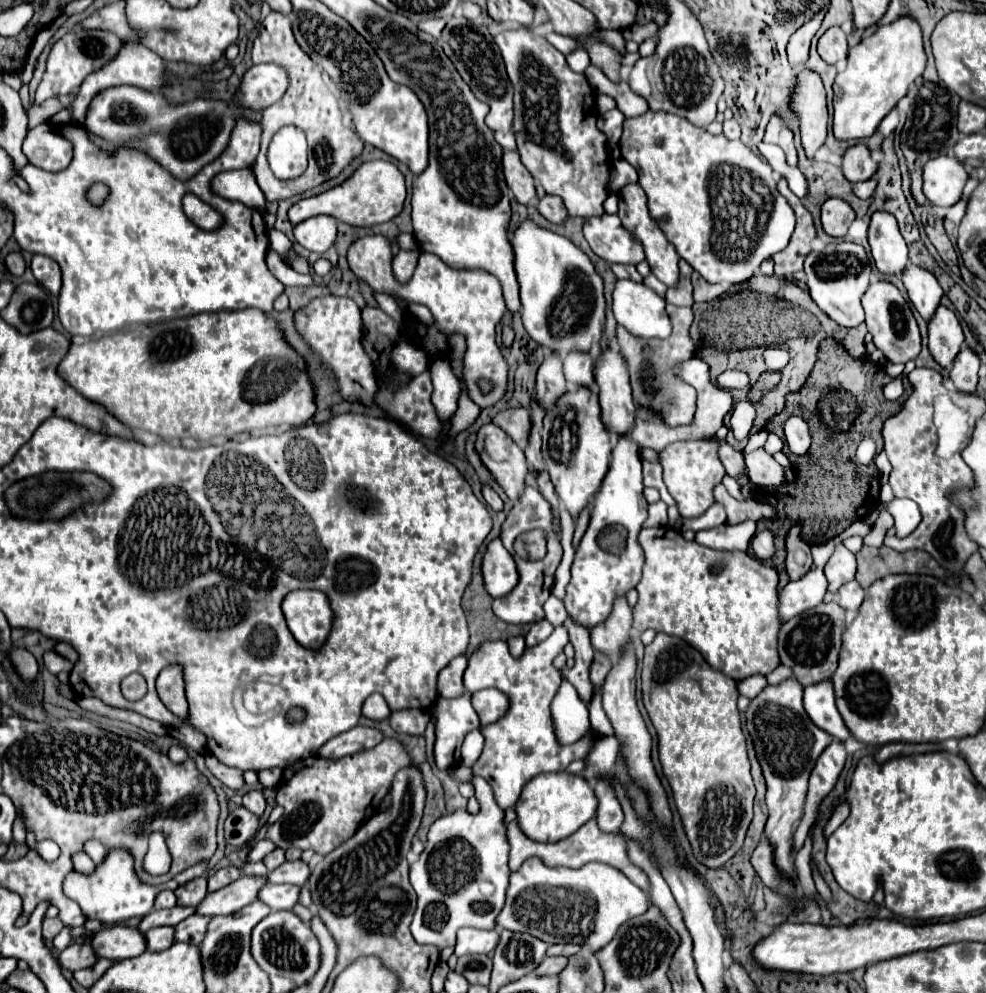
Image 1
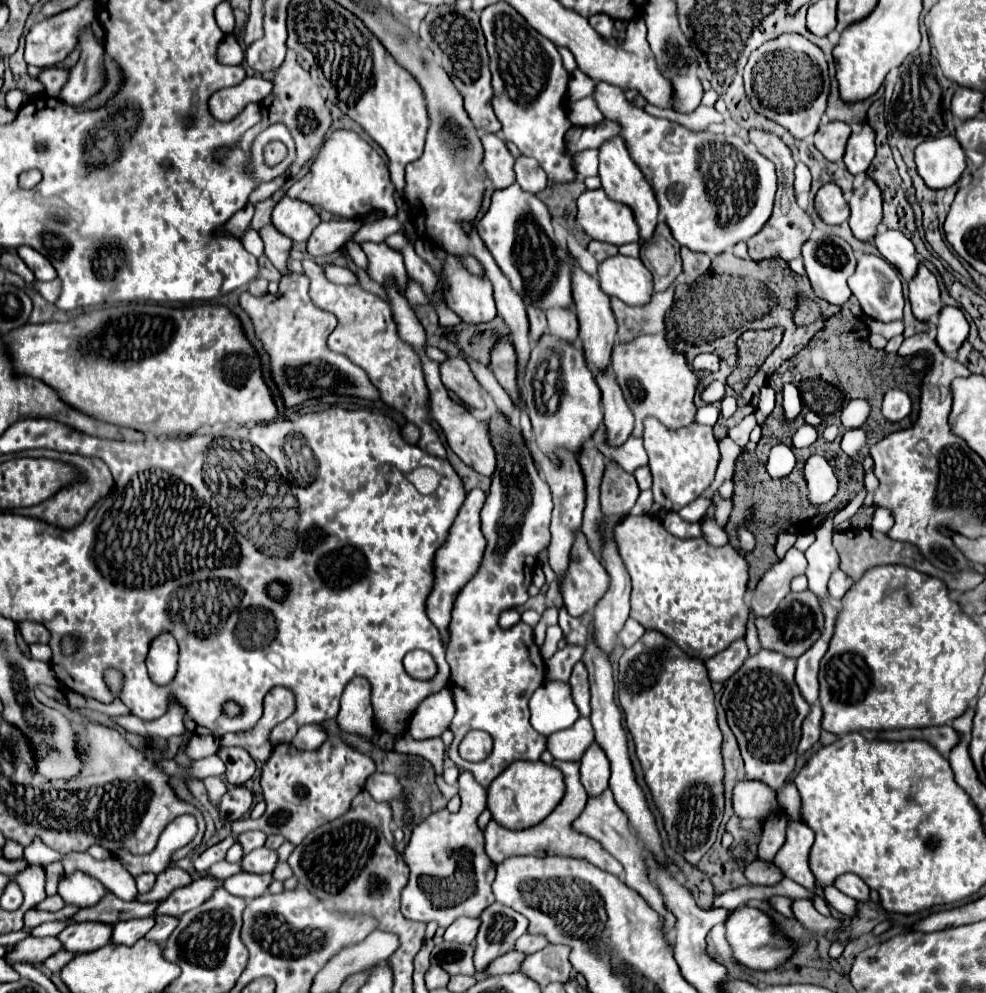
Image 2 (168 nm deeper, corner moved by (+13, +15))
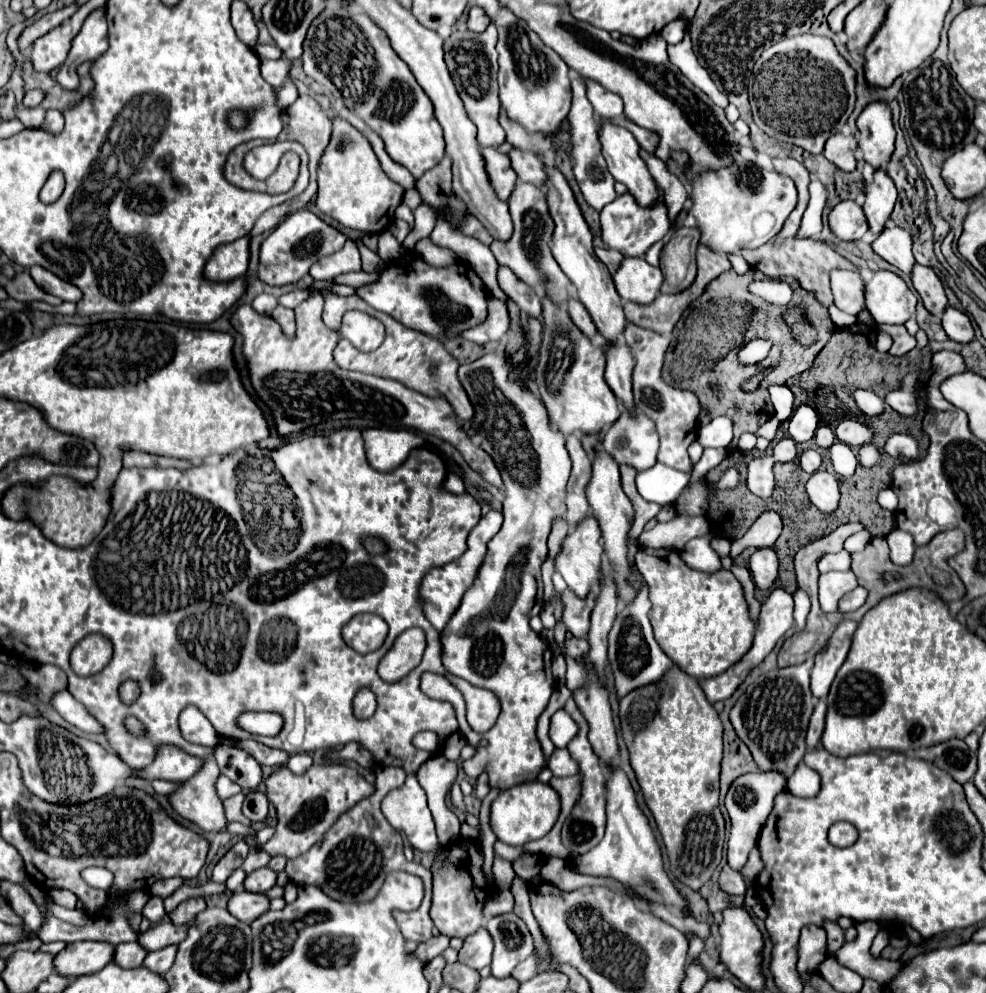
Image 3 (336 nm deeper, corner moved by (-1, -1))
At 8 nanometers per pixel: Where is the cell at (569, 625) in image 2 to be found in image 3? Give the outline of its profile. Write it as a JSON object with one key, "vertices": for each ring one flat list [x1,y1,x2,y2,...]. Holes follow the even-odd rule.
{"vertices":[[564,590,562,600,564,600,564,624,568,626,568,632,572,632,574,638,586,638,596,598,590,596,588,600,580,600,574,596,572,590]]}

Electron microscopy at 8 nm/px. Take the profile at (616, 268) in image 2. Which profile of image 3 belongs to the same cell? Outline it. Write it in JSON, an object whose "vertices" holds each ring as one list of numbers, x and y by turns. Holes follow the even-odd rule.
{"vertices":[[624,258,614,274,614,284,622,300,646,306,652,304,660,292,662,272,644,258]]}

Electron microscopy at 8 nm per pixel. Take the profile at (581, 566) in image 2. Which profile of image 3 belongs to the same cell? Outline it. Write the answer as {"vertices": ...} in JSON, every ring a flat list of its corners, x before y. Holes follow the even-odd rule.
{"vertices":[[590,514,588,520,582,520,566,538,562,544,562,552,556,558,556,572,562,574,568,588,582,600,588,598,590,590,598,590,602,586,602,560,604,560,604,548,602,548,602,536,600,528]]}

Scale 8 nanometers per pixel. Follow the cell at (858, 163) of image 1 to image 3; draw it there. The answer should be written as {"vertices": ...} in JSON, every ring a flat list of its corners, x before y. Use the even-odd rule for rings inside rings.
{"vertices":[[834,134,824,148,824,156,838,166,844,172,852,172,856,168,856,148,858,142,854,136,842,136,842,134]]}

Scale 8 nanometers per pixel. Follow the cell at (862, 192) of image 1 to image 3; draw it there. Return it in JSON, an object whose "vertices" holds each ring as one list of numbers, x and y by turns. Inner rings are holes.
{"vertices":[[872,102,856,120,860,130,858,148,866,164,874,170,884,168,894,152,894,126,890,108,882,102]]}

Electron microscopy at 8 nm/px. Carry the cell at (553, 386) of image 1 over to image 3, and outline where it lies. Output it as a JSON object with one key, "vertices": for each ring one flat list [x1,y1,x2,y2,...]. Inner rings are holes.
{"vertices":[[498,268,498,284,508,294,508,298,518,304,520,312,542,320,542,300,534,288,528,288,528,284,520,284,520,280,516,280,516,276,508,272,508,268]]}

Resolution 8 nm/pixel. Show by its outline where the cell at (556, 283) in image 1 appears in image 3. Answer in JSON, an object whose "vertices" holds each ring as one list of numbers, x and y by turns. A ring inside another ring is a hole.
{"vertices":[[516,184,510,200,510,216,514,222,514,232,510,236,510,240,502,242,496,240,490,244,492,254,496,256,496,262,500,266,508,266,516,278,532,288,536,288,536,284,540,284,540,290,544,292,544,296,556,304,558,308,564,308,570,300,570,280,564,276,564,272,560,270,560,266,556,264,554,256,552,256,552,234,554,234,554,220,548,212,548,204,546,204,546,194,540,192,540,188,532,188,532,184]]}

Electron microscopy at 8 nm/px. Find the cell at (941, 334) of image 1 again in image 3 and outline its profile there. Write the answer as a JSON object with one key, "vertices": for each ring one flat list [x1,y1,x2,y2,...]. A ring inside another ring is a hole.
{"vertices":[[916,264,914,272,912,272,912,284,914,284,916,292,920,294,924,308,930,314,942,314,946,310,948,298,946,298,940,278,936,276,936,272,932,268]]}

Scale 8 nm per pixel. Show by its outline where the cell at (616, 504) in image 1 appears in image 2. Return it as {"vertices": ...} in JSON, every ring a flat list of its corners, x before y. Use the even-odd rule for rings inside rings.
{"vertices":[[608,366,606,370,596,372,596,382,602,390,604,404,604,424,608,430,608,442,612,446,620,446,634,428,634,416,622,396,622,390,616,382,616,374]]}

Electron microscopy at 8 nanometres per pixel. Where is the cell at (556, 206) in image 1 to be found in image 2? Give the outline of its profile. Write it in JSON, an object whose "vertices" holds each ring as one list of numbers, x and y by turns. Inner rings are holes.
{"vertices":[[518,156,516,158,516,162,514,162,514,174,516,174,516,182,526,192,538,194,540,190,546,188,546,182,548,182,546,172,542,172,542,168,530,156]]}

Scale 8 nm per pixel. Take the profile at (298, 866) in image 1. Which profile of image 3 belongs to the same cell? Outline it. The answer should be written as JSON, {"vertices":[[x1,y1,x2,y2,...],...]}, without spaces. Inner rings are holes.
{"vertices":[[264,866,248,874,248,878,244,880,244,888,248,888,250,892,268,892,272,886,276,886,276,878,278,874,268,866]]}

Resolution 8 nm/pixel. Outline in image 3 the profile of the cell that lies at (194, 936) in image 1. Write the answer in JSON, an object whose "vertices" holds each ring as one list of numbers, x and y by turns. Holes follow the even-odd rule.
{"vertices":[[172,944,172,946,168,946,168,948,150,952,150,954,146,956,146,960,144,960,144,966,146,966,148,970,152,970,152,972,160,972,160,974,164,974,164,972,168,972,170,966,174,964,176,950,178,950,178,946]]}

